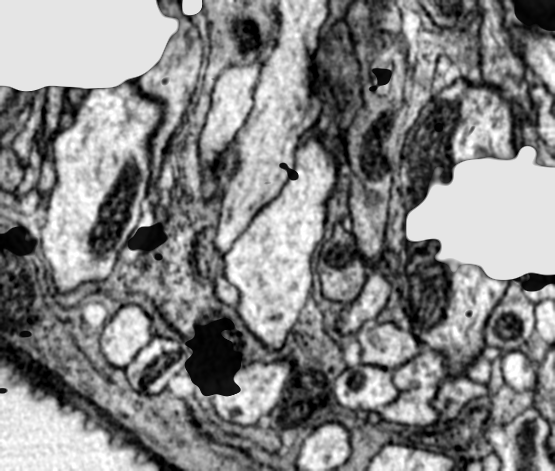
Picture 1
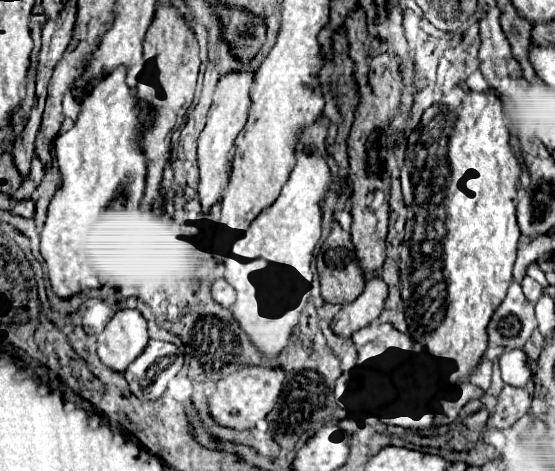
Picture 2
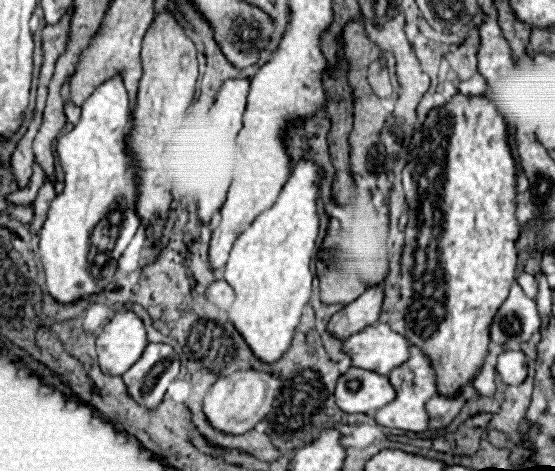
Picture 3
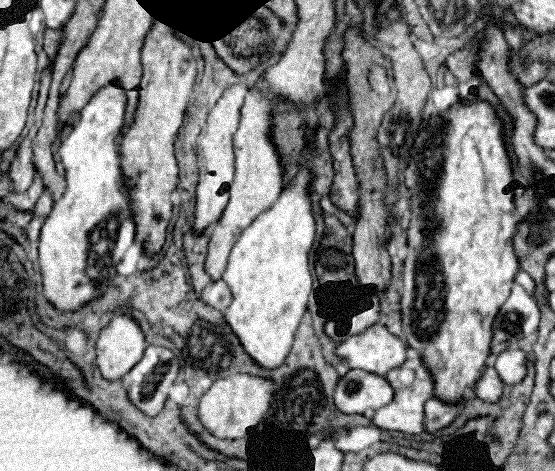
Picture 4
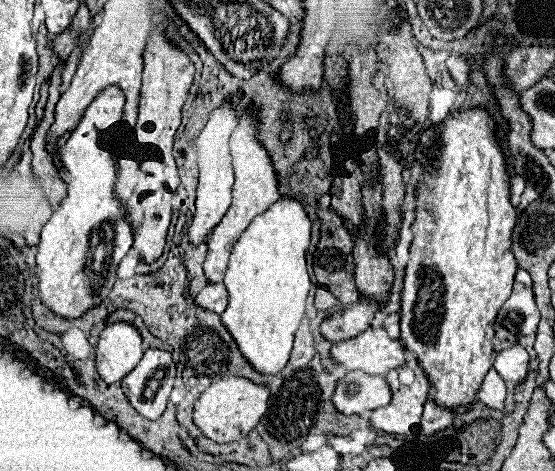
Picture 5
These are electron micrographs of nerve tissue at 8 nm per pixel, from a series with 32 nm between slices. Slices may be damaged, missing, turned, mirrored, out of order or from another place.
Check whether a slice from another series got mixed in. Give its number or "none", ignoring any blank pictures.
none

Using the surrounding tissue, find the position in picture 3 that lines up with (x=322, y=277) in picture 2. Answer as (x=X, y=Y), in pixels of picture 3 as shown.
(x=322, y=277)

